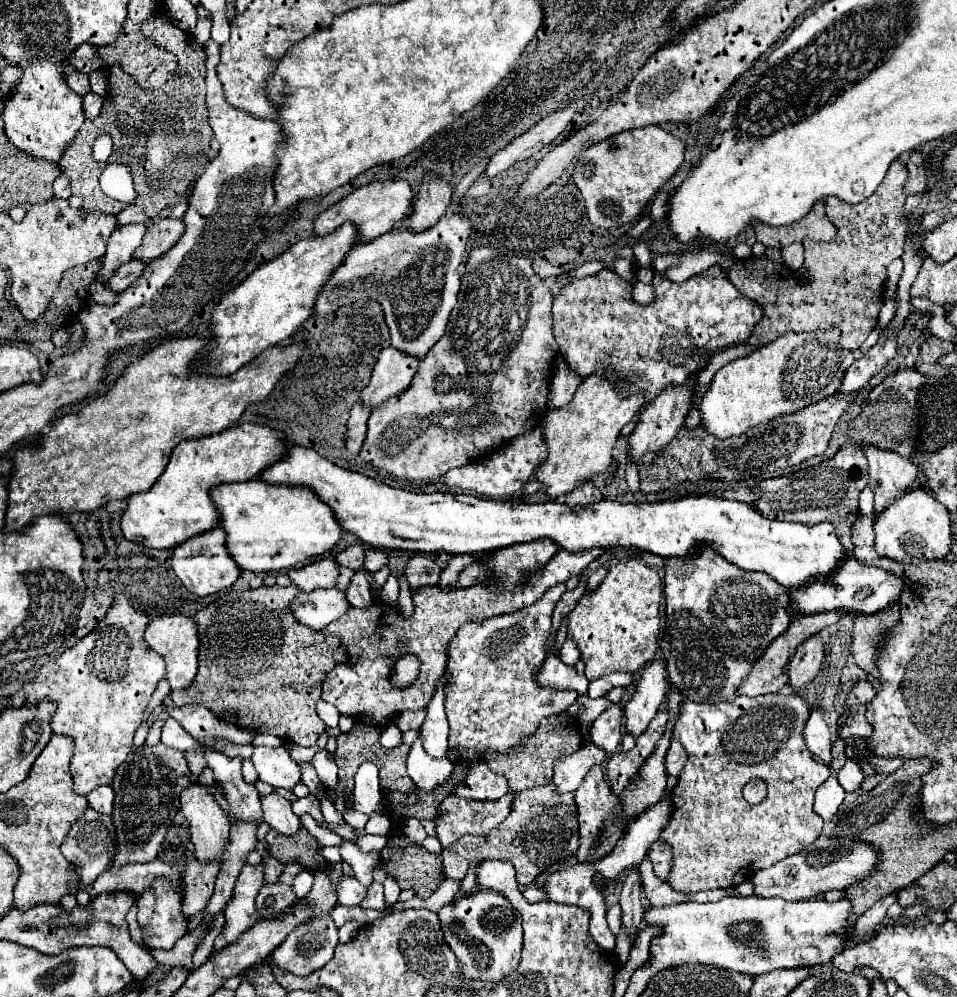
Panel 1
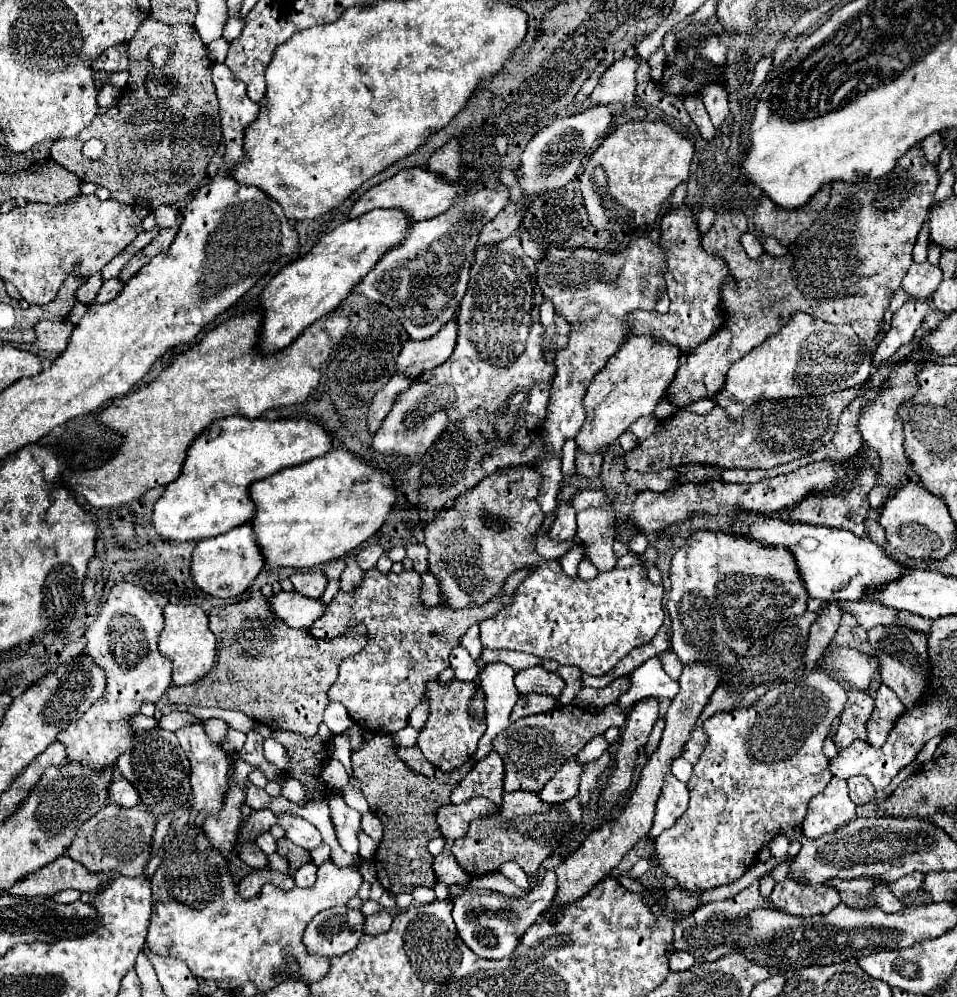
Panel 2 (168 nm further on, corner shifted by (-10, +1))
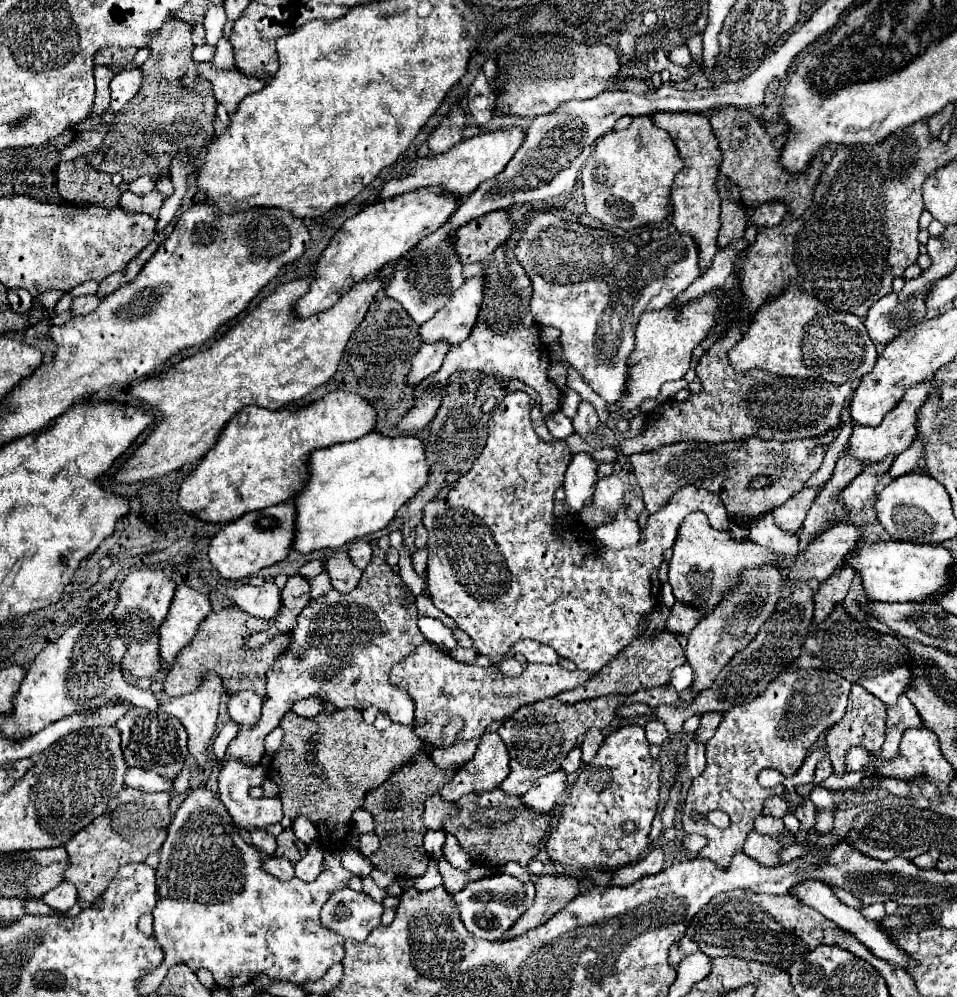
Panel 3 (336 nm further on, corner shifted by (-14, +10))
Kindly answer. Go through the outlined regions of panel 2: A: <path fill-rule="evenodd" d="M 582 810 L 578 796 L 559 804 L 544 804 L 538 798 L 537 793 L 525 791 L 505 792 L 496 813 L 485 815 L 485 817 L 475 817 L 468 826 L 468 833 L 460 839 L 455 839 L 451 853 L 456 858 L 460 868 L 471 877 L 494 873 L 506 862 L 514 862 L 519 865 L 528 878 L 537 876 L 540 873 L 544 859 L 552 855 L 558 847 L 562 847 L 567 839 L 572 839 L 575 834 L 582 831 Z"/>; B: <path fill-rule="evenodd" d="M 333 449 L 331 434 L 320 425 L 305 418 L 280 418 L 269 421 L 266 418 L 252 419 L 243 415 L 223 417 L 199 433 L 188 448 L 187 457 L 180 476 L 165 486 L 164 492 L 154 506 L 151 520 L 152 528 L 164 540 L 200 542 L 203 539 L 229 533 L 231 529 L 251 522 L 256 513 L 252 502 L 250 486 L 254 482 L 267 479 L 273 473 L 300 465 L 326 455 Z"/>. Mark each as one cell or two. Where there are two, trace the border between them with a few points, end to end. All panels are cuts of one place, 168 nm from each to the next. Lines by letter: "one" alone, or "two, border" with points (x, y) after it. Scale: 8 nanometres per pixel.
A: one
B: one

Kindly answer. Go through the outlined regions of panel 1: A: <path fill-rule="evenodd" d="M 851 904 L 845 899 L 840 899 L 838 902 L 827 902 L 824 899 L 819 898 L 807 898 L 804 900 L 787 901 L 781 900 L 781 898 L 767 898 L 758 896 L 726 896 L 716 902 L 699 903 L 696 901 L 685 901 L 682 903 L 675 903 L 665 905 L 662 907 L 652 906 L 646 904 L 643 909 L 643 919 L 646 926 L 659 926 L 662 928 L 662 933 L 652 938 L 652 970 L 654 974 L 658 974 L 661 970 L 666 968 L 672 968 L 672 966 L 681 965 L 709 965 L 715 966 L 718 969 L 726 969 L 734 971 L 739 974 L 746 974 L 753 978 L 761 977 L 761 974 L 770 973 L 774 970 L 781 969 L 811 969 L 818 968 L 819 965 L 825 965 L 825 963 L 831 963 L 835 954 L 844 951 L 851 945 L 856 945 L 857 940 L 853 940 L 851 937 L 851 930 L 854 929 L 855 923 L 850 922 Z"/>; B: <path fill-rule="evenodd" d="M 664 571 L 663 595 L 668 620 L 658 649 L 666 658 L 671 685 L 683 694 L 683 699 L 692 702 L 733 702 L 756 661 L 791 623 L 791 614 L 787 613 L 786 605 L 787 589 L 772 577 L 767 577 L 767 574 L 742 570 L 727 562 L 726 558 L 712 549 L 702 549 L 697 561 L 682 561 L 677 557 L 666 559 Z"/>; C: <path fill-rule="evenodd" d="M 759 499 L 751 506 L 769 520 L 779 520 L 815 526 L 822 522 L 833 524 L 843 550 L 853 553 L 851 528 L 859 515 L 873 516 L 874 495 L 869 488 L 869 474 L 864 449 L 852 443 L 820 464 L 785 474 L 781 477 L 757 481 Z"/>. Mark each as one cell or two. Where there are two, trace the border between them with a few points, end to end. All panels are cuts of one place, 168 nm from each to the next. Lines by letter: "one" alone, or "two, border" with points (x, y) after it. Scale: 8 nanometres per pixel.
A: one
B: one
C: two, border (868, 485), (858, 496), (859, 514)

